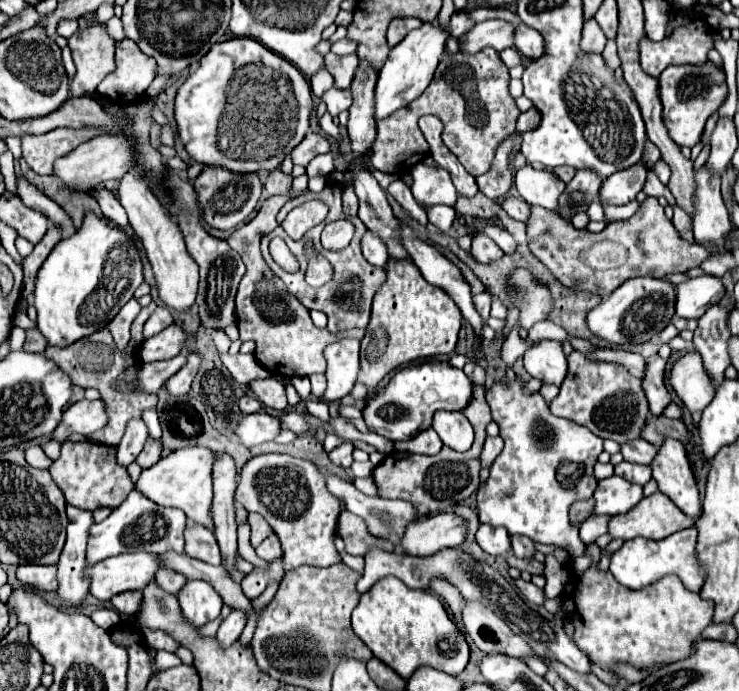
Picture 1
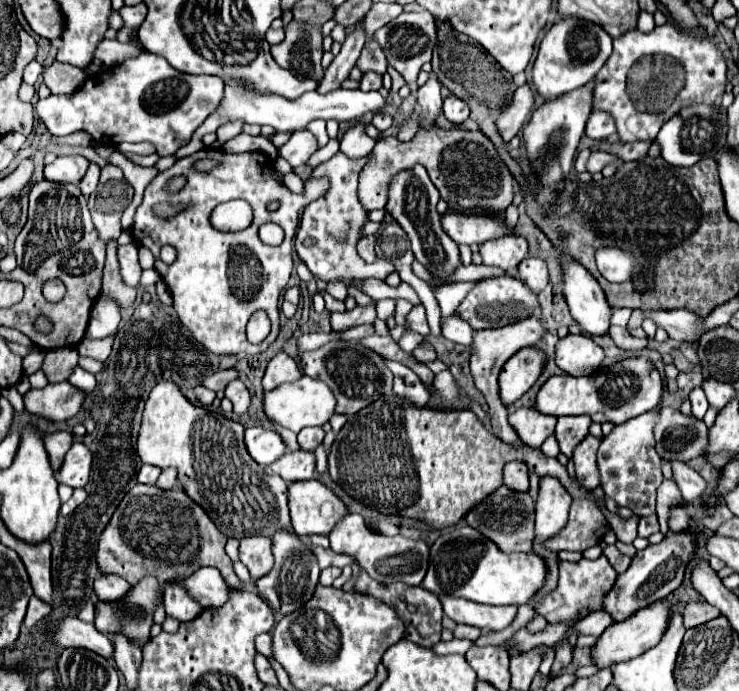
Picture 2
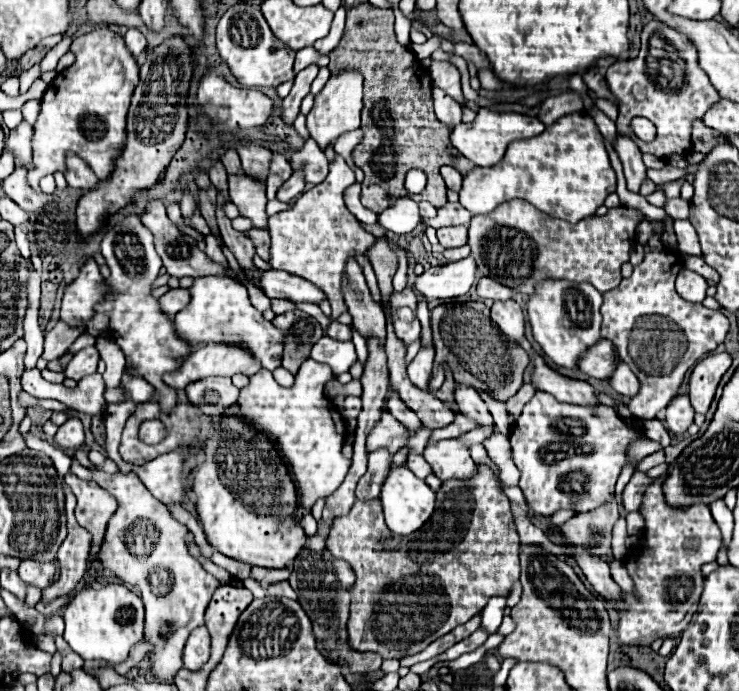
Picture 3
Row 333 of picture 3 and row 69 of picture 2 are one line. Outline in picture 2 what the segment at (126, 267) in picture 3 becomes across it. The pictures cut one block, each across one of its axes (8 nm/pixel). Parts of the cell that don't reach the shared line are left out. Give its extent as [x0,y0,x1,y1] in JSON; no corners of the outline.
[36,52,224,156]

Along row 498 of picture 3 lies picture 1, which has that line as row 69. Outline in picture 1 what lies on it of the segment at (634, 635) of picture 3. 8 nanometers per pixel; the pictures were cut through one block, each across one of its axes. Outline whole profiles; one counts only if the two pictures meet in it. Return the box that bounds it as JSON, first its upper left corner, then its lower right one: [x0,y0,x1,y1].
[638,18,714,78]

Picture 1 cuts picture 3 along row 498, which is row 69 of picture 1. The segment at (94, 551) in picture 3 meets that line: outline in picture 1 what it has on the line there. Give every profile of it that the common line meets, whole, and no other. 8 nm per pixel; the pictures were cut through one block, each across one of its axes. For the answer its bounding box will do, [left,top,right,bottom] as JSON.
[68,24,116,96]

